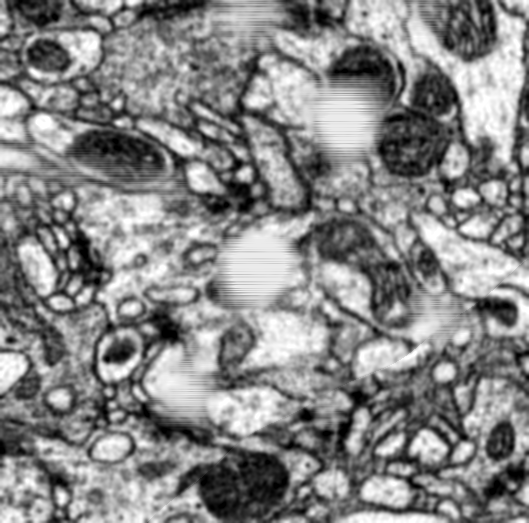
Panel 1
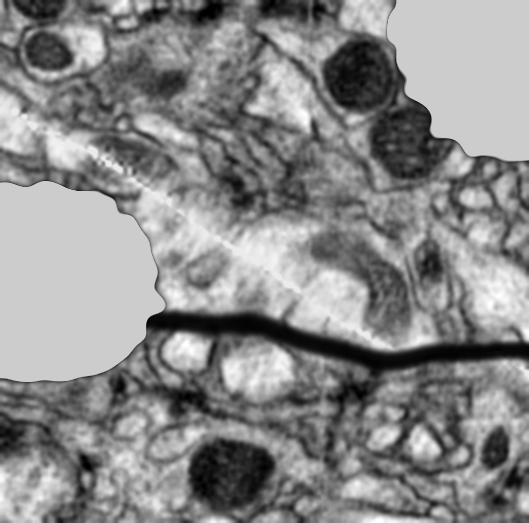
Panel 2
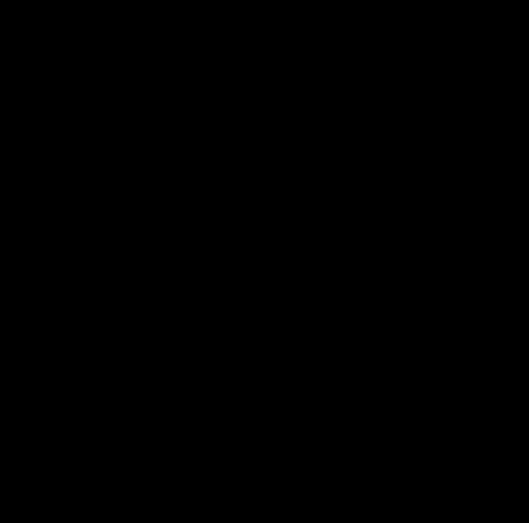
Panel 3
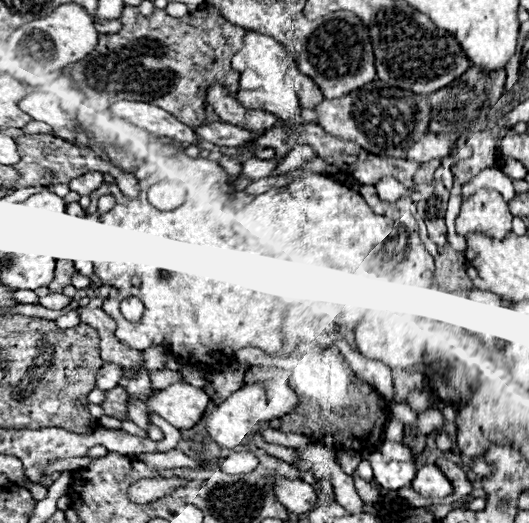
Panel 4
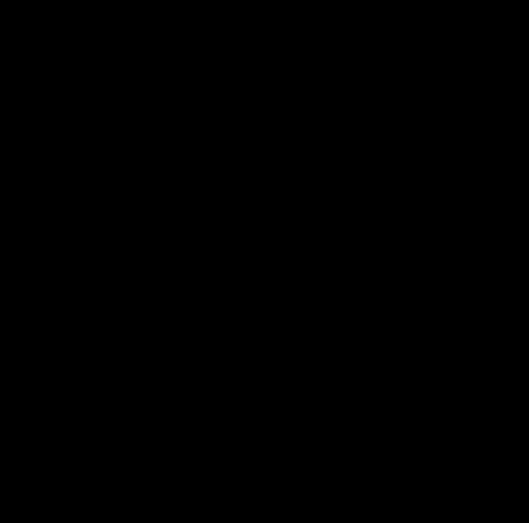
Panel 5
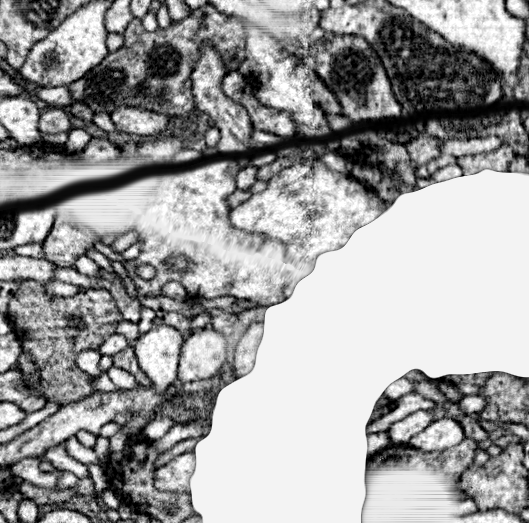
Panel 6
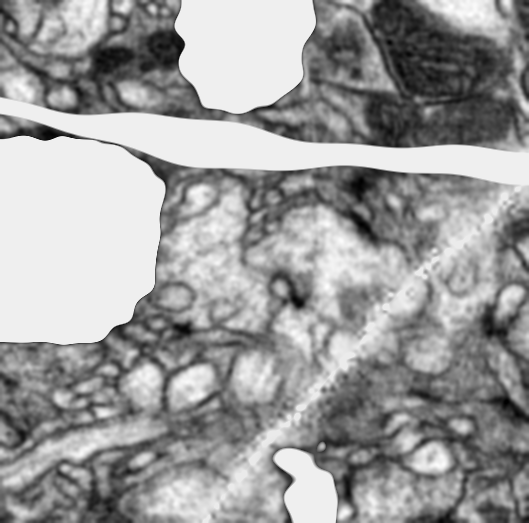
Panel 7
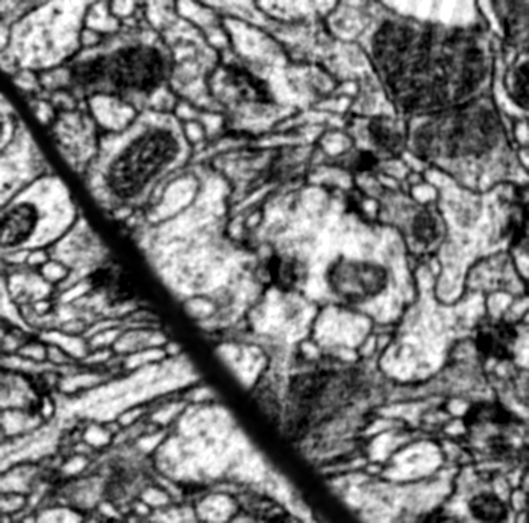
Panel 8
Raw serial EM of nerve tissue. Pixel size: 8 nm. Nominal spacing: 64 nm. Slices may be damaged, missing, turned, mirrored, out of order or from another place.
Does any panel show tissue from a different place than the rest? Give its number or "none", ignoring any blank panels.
none

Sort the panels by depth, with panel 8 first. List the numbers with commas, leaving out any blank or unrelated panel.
8, 7, 6, 4, 2, 1

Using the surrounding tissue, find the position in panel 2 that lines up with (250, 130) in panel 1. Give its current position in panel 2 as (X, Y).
(248, 131)

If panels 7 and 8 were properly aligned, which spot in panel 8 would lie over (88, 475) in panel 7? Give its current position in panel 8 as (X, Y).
(113, 439)

